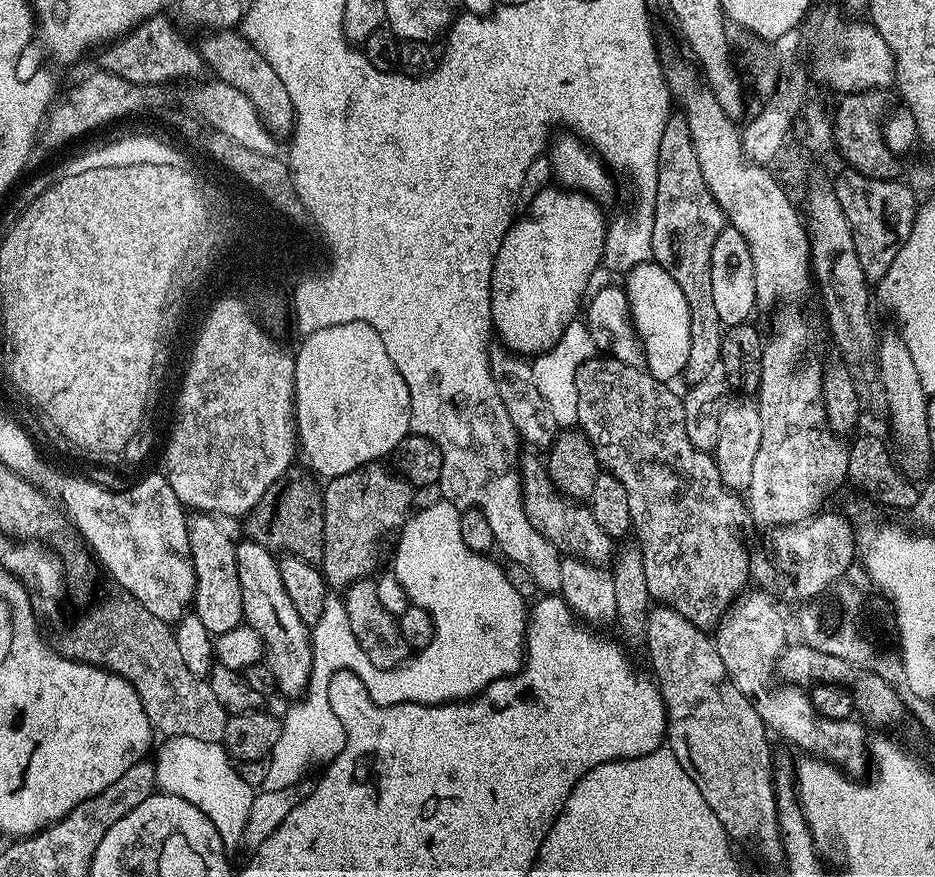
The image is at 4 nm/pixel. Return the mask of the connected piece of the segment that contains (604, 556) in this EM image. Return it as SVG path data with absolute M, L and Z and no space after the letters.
M521 455L518 463L522 502L526 518L530 518L534 530L545 536L565 557L586 560L590 564L611 561L614 556L614 540L602 530L601 526L598 526L589 505L560 495L548 476L547 463L541 457L539 460L536 456Z

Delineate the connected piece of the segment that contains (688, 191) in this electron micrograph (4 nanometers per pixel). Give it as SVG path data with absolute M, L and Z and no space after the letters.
M683 114L669 115L665 129L662 130L662 142L658 142L658 186L656 201L652 215L652 260L666 270L674 281L678 282L683 297L690 310L690 358L686 361L683 379L693 385L709 379L720 363L722 338L725 325L720 323L718 310L714 307L714 286L710 286L710 250L714 250L714 241L726 226L724 211L718 202L714 202L714 194L710 194L710 186L706 186L706 178L702 178L702 170L698 167L698 154L694 154L694 142L690 142L690 128L686 126Z

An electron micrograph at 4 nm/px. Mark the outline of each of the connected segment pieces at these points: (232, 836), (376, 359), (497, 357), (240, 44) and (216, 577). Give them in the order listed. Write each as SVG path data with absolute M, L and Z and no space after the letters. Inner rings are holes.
M169 736L163 743L160 749L155 749L156 756L154 752L155 787L165 796L186 798L186 802L198 806L198 810L202 810L202 814L214 822L225 846L239 845L244 838L246 818L250 818L254 789L242 782L240 769L223 743L184 736ZM192 792L208 792L208 796L195 796Z
M366 322L335 323L332 327L304 336L301 341L293 357L294 415L298 442L311 466L324 478L332 479L358 466L375 463L386 454L391 455L411 431L410 394L405 379L391 361L378 332Z
M501 344L489 347L488 361L490 362L491 377L494 378L498 394L501 395L502 402L506 405L506 412L514 424L517 437L523 443L525 441L541 450L550 448L560 427L555 421L551 407L547 405L547 401L542 398L538 386L535 385L531 361L519 353L509 351Z
M208 30L198 43L200 57L204 59L207 71L213 72L212 76L217 81L228 83L240 90L253 103L254 110L257 111L258 118L274 137L284 138L296 127L296 111L294 102L290 102L290 94L286 94L286 86L282 86L282 81L278 74L250 46L250 42L245 36L241 36L236 30Z
M193 513L186 520L191 544L192 565L196 586L192 608L211 635L234 629L243 621L241 586L238 583L236 542L224 530L223 524L211 513Z

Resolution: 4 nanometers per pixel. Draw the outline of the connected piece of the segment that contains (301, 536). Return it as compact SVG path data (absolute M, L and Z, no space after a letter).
M289 470L250 510L243 521L247 539L266 546L274 554L297 556L309 562L319 562L324 553L324 502L319 487L312 485L312 480L304 472Z

